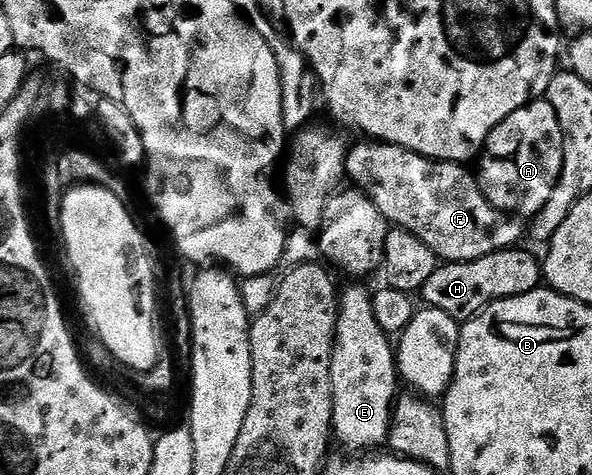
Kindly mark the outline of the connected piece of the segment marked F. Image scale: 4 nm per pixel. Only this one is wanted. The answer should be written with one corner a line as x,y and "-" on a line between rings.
364,142
368,144
356,144
347,149
348,157
346,158
346,176
349,181
353,180
355,187
366,193
367,196
374,202
374,206
378,206
378,210
382,210
384,217
388,219
389,225
406,230
410,234
414,234
418,238
422,238
422,242
426,242
426,246
430,246
430,250
434,250
437,261
457,264
458,262
470,262
474,258
486,258
486,254
497,252
503,248
515,248
521,243
520,240
526,236
526,228
524,228
519,219
505,218
501,213
496,211
496,208
489,200
484,197
484,191
480,189
479,179
475,175
472,176
467,171
469,170
462,164
450,164
446,160
431,160
425,156
420,156
416,152
411,152
405,148
399,148
393,144
381,144
379,142

